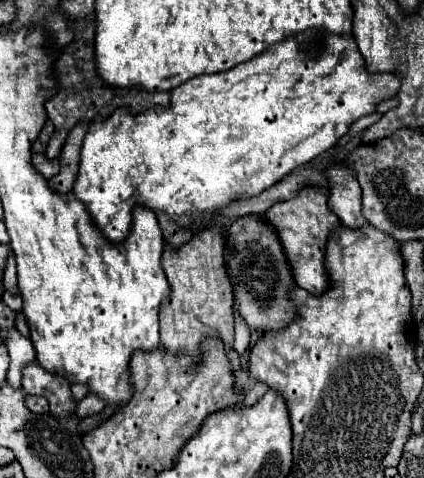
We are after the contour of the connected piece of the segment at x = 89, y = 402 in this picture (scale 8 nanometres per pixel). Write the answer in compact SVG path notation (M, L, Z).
M87 395L83 401L79 401L79 403L77 403L75 417L79 417L79 419L91 417L91 415L99 413L103 407L105 407L105 403L101 403L101 399L97 399L95 395Z

